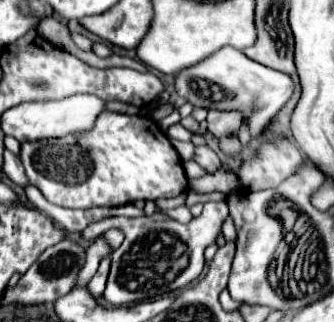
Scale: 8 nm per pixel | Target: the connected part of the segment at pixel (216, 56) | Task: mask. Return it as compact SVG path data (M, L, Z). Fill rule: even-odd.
M225 46L213 52L209 58L201 60L197 66L179 70L175 74L175 90L181 98L189 100L193 106L209 110L241 110L249 118L251 136L257 136L273 116L283 108L283 104L293 94L293 80L289 74L265 68L255 60L247 58L241 50Z

